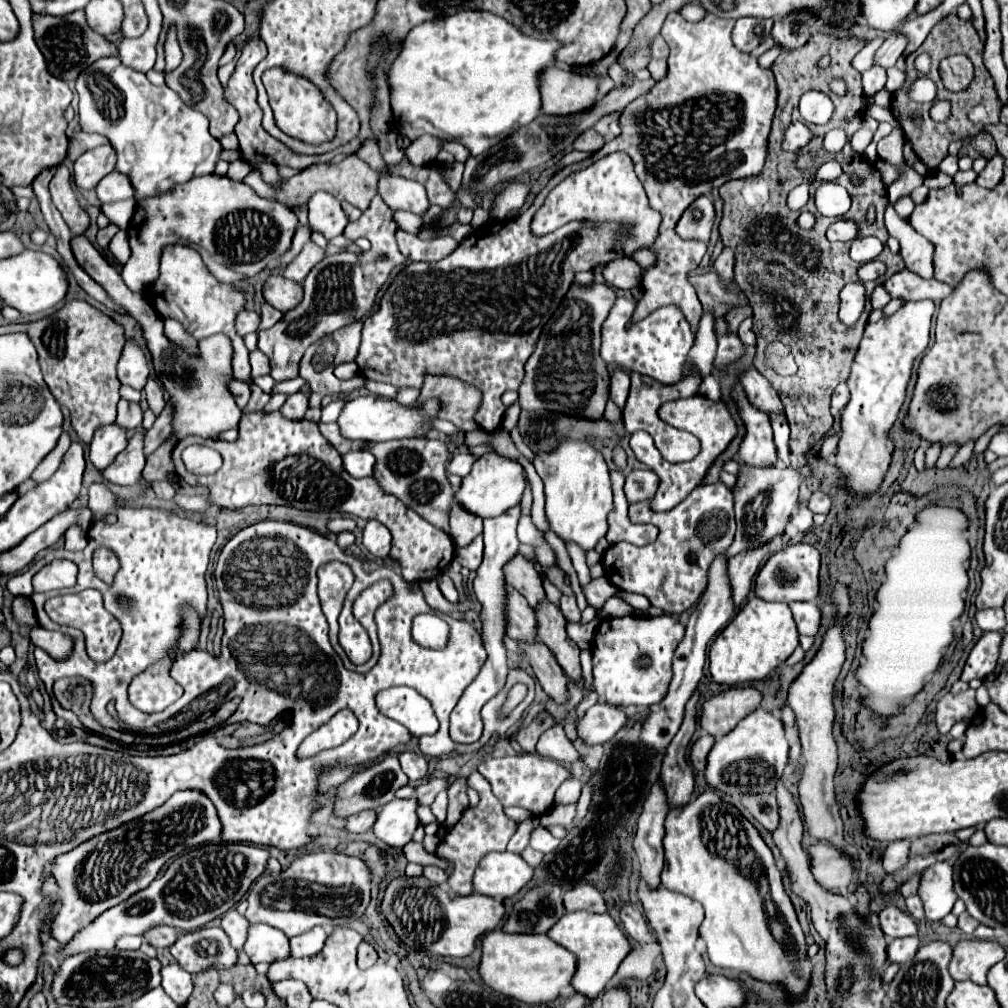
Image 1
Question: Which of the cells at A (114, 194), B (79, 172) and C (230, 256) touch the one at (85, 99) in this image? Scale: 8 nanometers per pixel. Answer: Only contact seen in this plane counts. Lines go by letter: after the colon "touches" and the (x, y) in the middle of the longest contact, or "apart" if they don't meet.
A: touches (128, 179)
B: touches (115, 155)
C: touches (175, 187)

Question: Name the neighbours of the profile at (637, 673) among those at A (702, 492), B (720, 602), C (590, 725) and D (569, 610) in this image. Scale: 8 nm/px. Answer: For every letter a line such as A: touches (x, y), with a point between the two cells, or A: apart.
A: touches (670, 614)
B: touches (671, 665)
C: touches (613, 703)
D: apart

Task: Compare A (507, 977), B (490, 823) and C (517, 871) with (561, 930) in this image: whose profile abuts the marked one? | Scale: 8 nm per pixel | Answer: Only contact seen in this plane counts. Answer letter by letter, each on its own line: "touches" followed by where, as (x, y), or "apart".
A: touches (568, 951)
B: apart
C: apart

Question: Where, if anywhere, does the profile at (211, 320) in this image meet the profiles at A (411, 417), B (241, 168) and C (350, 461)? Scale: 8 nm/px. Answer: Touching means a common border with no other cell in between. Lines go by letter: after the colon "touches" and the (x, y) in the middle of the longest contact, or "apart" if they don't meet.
A: apart
B: apart
C: apart

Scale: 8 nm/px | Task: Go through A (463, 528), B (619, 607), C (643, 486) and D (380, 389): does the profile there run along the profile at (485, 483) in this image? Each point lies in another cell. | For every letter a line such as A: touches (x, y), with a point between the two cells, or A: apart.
A: touches (466, 510)
B: apart
C: apart
D: apart

